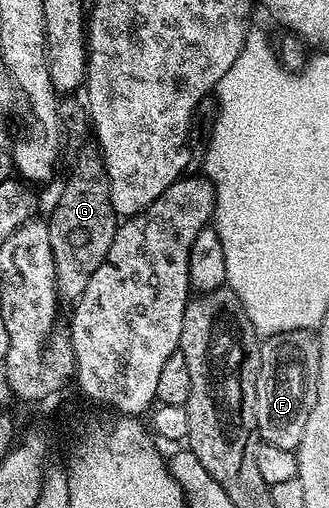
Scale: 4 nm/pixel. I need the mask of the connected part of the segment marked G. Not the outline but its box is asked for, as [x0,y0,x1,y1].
[47,143,119,301]

